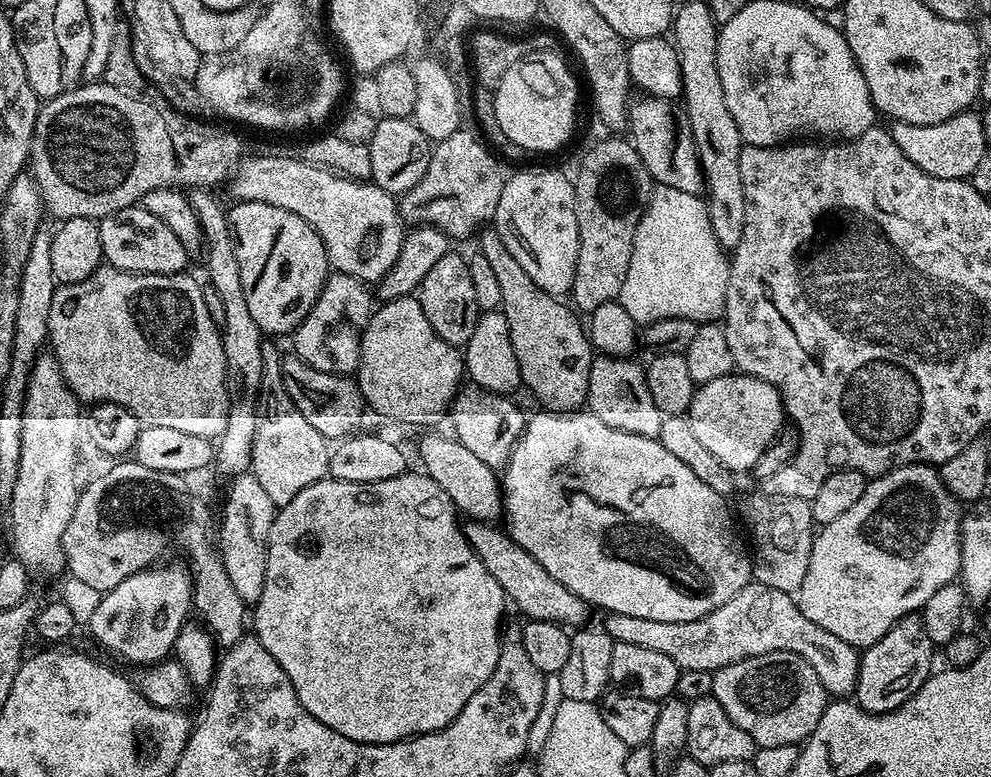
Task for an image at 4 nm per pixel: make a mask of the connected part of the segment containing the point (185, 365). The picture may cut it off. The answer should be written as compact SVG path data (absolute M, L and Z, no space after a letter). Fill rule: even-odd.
M101 266L97 268L95 274L82 282L62 284L57 287L54 302L50 302L47 343L50 345L51 355L56 357L64 380L72 387L72 392L77 400L88 406L117 404L128 408L130 414L137 416L141 425L144 426L166 426L173 430L183 430L185 434L198 434L207 440L219 438L224 433L228 418L226 354L222 350L220 328L208 316L206 302L202 298L201 281L198 282L194 277L188 275L187 271L174 274L142 274L141 272L127 272L111 266Z

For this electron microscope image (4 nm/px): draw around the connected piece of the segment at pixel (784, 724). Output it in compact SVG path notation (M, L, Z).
M789 652L758 654L754 658L722 666L712 673L711 696L720 703L722 710L726 710L726 714L730 714L730 722L734 722L734 726L750 734L757 748L803 745L814 726L819 725L818 718L824 717L826 706L830 703L828 692L822 686L818 674L814 674L814 666L810 666L810 662L806 662L798 654Z

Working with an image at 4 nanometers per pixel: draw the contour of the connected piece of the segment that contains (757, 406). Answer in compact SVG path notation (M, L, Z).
M729 374L699 385L686 413L690 426L706 450L731 472L747 473L762 458L762 450L786 424L784 401L778 390L762 378Z

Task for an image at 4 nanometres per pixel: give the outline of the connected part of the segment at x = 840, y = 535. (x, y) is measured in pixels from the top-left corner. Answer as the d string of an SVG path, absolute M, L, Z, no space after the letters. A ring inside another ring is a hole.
M907 464L885 476L871 477L862 498L815 533L806 576L794 596L802 614L857 650L874 646L903 616L919 613L935 591L959 577L960 508L961 501L950 494L931 464Z

